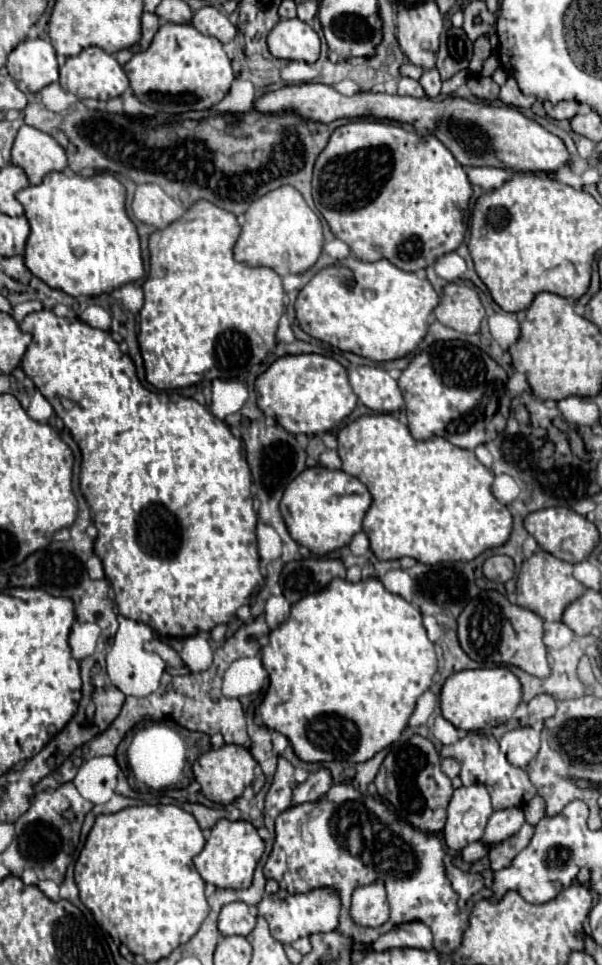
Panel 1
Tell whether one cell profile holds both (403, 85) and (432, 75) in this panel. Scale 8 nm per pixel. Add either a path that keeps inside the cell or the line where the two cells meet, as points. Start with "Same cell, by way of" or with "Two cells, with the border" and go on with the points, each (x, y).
Two cells, with the border (418, 80), (418, 82), (422, 85), (422, 88), (424, 89), (425, 97)

